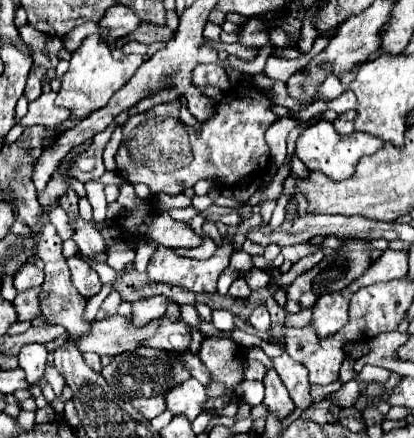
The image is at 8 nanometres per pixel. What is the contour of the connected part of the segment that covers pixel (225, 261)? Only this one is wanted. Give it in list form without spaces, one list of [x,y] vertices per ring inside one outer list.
[[[222,238],[222,244],[216,248],[216,252],[208,260],[196,260],[196,258],[180,256],[180,254],[174,254],[172,248],[166,248],[162,244],[156,244],[156,252],[150,258],[150,264],[148,264],[146,274],[148,274],[148,278],[152,282],[162,282],[162,284],[170,284],[170,286],[182,286],[182,288],[192,290],[192,292],[216,294],[216,282],[218,282],[220,274],[228,268],[233,252],[231,243],[226,238]]]

